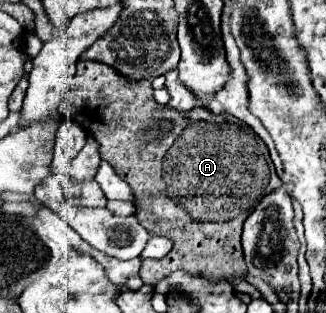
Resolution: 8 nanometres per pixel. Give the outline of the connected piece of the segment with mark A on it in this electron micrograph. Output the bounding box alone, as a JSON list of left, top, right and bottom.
[63,60,281,286]

